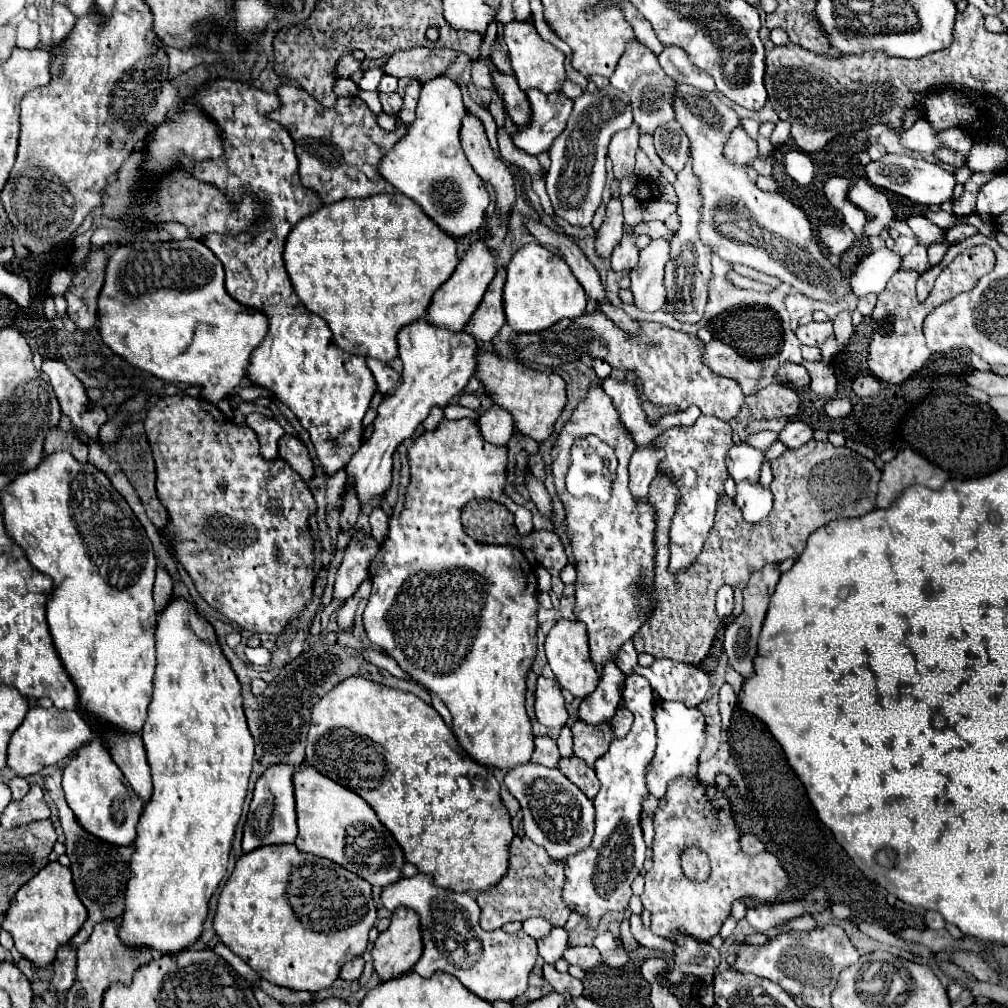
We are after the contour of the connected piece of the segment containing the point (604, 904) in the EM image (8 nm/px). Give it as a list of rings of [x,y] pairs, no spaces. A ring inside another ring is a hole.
[[[630,674],[626,678],[624,706],[634,714],[632,730],[624,738],[616,738],[610,750],[596,760],[596,776],[600,780],[600,792],[594,798],[596,826],[594,838],[588,850],[580,850],[566,860],[564,880],[564,904],[588,920],[588,928],[596,930],[598,922],[608,912],[624,912],[632,896],[632,880],[640,874],[646,844],[640,830],[640,802],[648,796],[646,788],[646,766],[654,756],[656,748],[656,724],[654,724],[654,694],[652,686],[644,676]]]

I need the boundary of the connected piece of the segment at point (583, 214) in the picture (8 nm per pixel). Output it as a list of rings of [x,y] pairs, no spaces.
[[[612,86],[598,88],[596,92],[584,92],[574,102],[568,126],[550,148],[552,164],[546,176],[546,190],[556,216],[564,218],[572,226],[586,226],[592,222],[596,208],[602,202],[602,190],[606,186],[606,156],[610,138],[618,130],[628,128],[632,122],[628,94]]]

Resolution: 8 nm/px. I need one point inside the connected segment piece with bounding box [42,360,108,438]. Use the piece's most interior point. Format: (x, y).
(71, 394)

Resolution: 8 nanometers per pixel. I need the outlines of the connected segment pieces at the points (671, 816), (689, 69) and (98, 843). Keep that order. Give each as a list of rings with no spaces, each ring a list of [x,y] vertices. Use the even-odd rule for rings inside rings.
[[[688,778],[672,780],[654,812],[654,830],[654,866],[644,874],[646,886],[640,900],[644,908],[650,910],[650,928],[658,936],[668,938],[674,930],[680,930],[694,938],[710,940],[730,916],[732,902],[740,898],[774,902],[788,884],[788,876],[776,856],[770,852],[758,856],[742,852],[740,830],[732,818],[732,802],[714,786],[690,782]],[[690,844],[706,850],[710,858],[712,872],[706,882],[692,882],[680,870],[680,852]]]
[[[676,46],[664,48],[664,52],[658,56],[660,66],[664,68],[664,72],[678,84],[690,84],[694,88],[712,92],[714,90],[714,82],[710,74],[700,72],[690,60],[688,54]]]
[[[56,768],[52,776],[46,776],[44,778],[44,786],[50,794],[50,798],[54,800],[56,808],[58,808],[58,816],[60,816],[60,822],[62,822],[62,830],[66,834],[66,854],[70,856],[72,864],[70,864],[70,870],[74,874],[74,886],[76,886],[76,892],[82,900],[82,904],[86,906],[88,910],[88,920],[84,922],[84,926],[80,928],[80,932],[70,940],[70,946],[78,948],[80,944],[84,944],[94,926],[98,922],[104,922],[104,920],[114,920],[118,916],[122,916],[122,910],[124,910],[124,890],[126,890],[126,880],[130,878],[130,858],[134,854],[134,846],[112,846],[112,844],[106,844],[102,840],[94,840],[92,834],[88,834],[86,830],[82,830],[82,826],[76,822],[72,810],[68,808],[66,804],[66,798],[64,798],[64,792],[62,792],[62,770]]]

